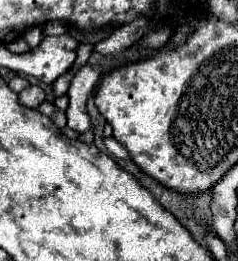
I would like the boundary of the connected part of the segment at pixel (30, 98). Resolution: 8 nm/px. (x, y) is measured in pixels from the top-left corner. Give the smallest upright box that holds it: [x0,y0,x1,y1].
[18,85,46,109]

